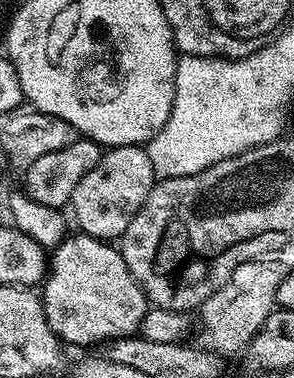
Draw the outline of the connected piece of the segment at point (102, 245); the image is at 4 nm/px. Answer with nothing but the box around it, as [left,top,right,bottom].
[42,233,150,345]

